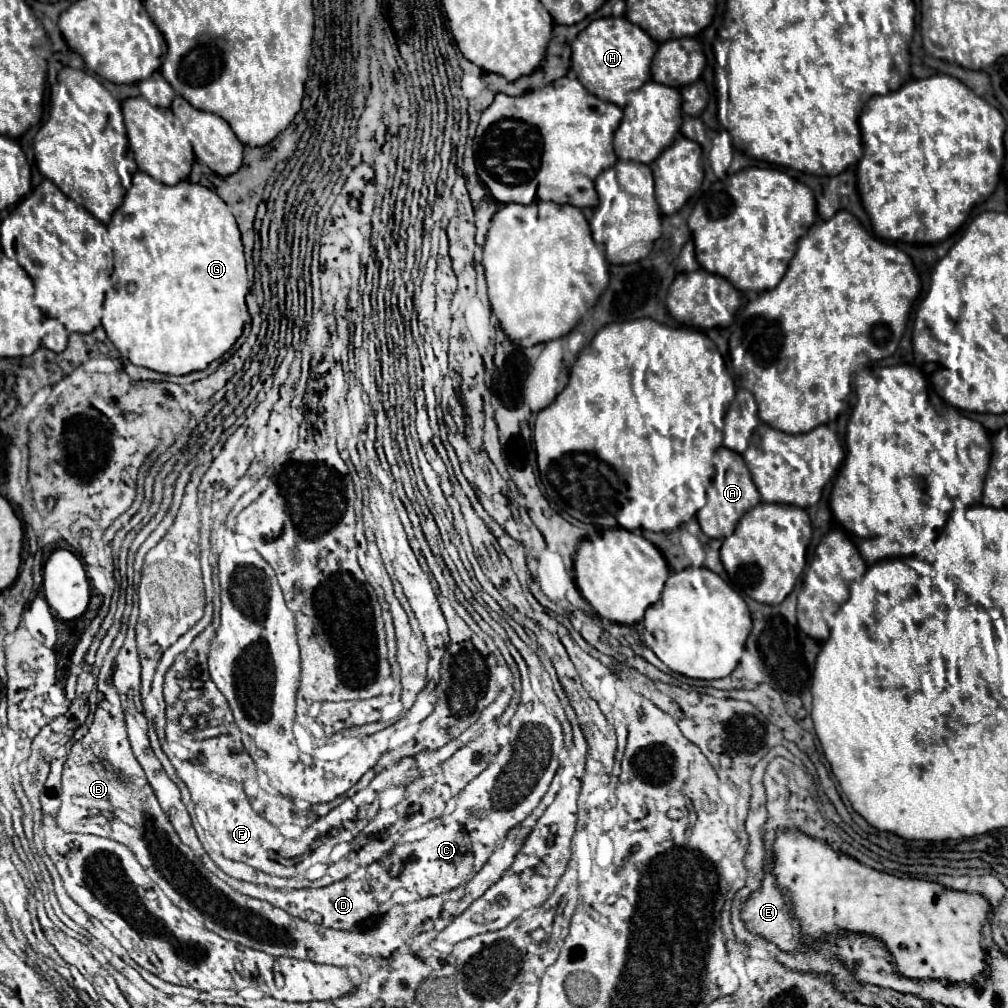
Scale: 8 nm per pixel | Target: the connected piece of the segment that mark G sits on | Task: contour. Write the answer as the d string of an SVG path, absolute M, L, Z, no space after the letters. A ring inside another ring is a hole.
M136 171L124 203L106 225L104 243L112 257L112 277L108 279L112 287L104 293L100 326L120 355L134 365L166 375L204 371L236 343L244 323L250 322L244 301L250 289L240 231L228 205L208 187L190 181L164 185Z

